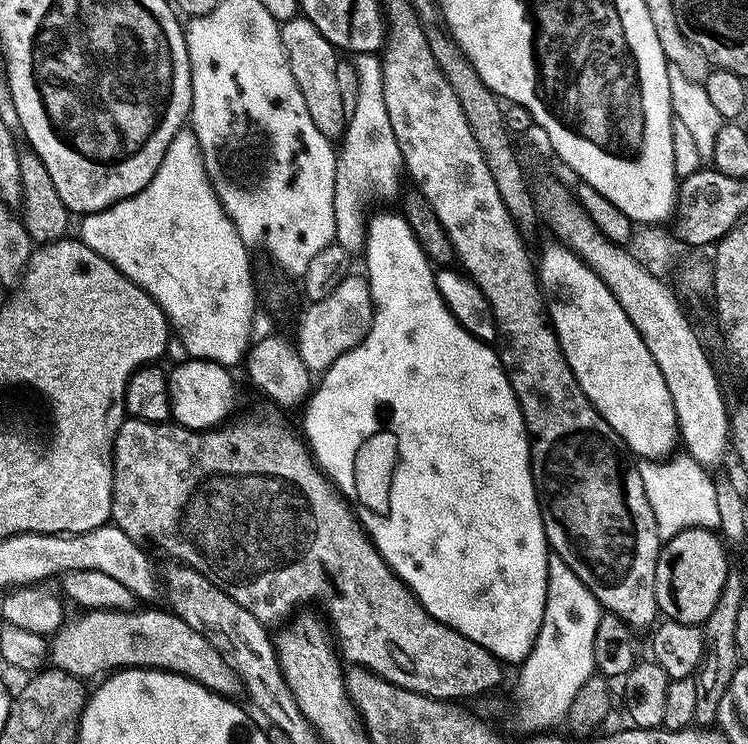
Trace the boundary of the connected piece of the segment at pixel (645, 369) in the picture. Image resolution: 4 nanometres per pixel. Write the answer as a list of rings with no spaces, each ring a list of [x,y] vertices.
[[[552,242],[552,245],[538,256],[538,275],[545,297],[552,298],[556,288],[560,288],[556,292],[556,301],[551,301],[550,304],[550,319],[566,354],[566,362],[570,362],[570,370],[574,378],[578,378],[578,386],[582,386],[586,398],[590,398],[602,418],[606,418],[610,427],[622,437],[629,452],[637,457],[644,456],[640,458],[648,462],[659,462],[671,457],[682,440],[680,423],[674,410],[674,398],[670,398],[670,386],[666,386],[662,370],[658,370],[654,354],[646,350],[642,334],[638,334],[634,322],[626,318],[626,310],[622,310],[618,298],[610,294],[606,282],[602,282],[597,272],[585,266],[573,252],[559,242]]]

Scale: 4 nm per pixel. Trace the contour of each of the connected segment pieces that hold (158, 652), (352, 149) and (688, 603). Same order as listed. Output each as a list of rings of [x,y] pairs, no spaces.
[[[140,610],[133,611],[85,611],[77,620],[69,619],[65,622],[54,635],[51,637],[51,655],[50,664],[53,669],[57,672],[64,672],[68,676],[75,676],[77,680],[83,680],[85,682],[91,681],[91,676],[96,676],[99,672],[103,674],[112,674],[117,670],[123,670],[126,668],[151,668],[153,672],[173,672],[176,676],[184,676],[187,680],[193,680],[198,682],[204,688],[208,688],[211,692],[217,692],[219,696],[226,696],[229,698],[235,697],[242,688],[242,681],[239,676],[236,675],[235,668],[232,667],[231,663],[226,659],[225,653],[221,652],[203,632],[195,632],[192,627],[187,624],[182,617],[176,615],[171,610],[165,610],[165,612],[140,612]]]
[[[374,54],[360,55],[353,59],[353,70],[358,76],[358,96],[355,112],[350,115],[345,134],[337,155],[335,174],[335,226],[336,244],[351,256],[356,256],[367,245],[366,204],[372,198],[392,198],[400,190],[400,176],[405,173],[401,148],[394,136],[390,121],[390,112],[386,109],[385,82],[383,61]]]
[[[704,528],[684,531],[663,545],[655,574],[655,596],[665,619],[696,627],[706,624],[718,606],[732,572],[723,545],[723,539],[715,531]]]

